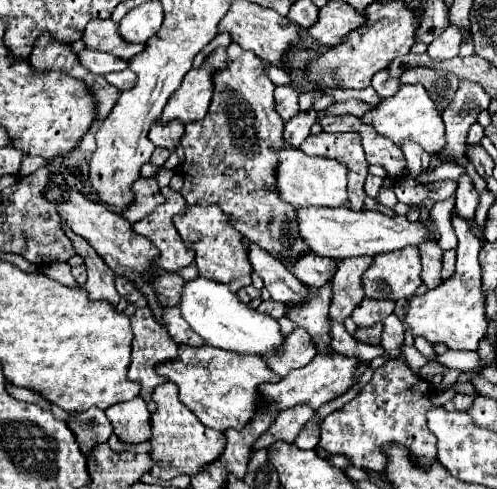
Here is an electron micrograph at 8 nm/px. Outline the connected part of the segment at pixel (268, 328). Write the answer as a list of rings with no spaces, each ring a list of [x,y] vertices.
[[[193,278],[183,284],[181,300],[179,300],[181,316],[183,320],[205,340],[209,346],[233,350],[237,354],[269,354],[275,350],[283,336],[279,334],[279,324],[267,314],[261,314],[257,310],[251,310],[247,304],[243,304],[229,286],[223,286],[209,278]]]

